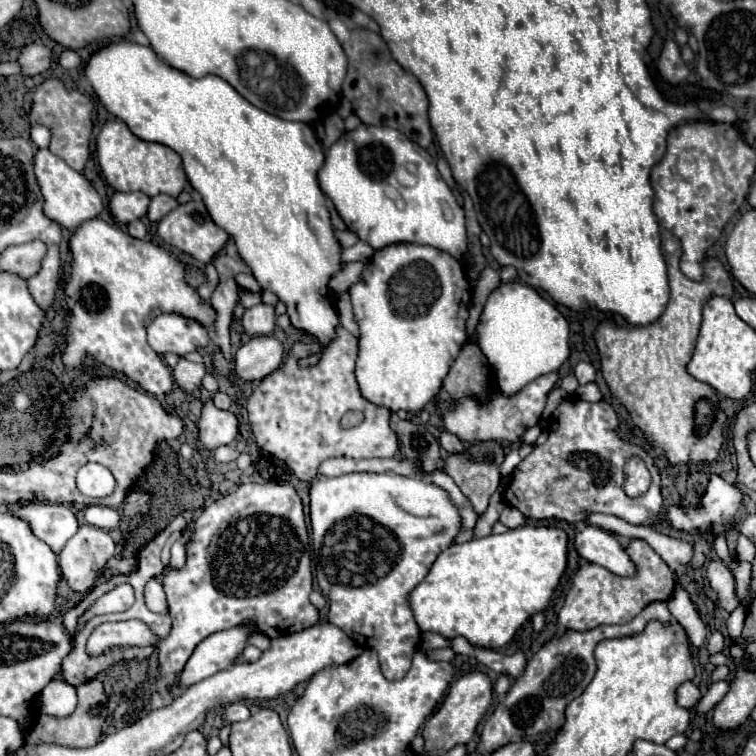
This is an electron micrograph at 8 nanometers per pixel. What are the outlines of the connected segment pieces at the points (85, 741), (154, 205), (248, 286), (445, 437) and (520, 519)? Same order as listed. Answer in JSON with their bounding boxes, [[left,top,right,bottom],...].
[[27,679,107,747],[149,195,177,221],[235,273,261,291],[439,431,463,453],[501,507,527,527]]

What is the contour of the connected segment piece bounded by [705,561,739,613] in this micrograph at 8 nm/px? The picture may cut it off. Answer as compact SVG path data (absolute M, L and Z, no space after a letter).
M709 561L705 565L705 571L707 571L707 579L709 579L713 591L719 597L719 605L725 611L733 613L733 609L737 609L739 601L735 595L735 581L733 581L731 571L721 561Z

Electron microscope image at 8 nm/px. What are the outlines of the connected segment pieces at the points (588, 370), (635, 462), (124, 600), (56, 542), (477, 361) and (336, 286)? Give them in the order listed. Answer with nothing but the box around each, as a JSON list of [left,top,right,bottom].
[[573,363,595,385],[623,457,651,497],[81,583,135,621],[13,503,79,553],[443,339,487,399],[329,263,363,291]]

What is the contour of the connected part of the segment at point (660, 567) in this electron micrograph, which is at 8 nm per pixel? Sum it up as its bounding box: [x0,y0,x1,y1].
[557,539,675,631]

